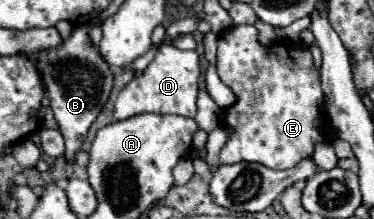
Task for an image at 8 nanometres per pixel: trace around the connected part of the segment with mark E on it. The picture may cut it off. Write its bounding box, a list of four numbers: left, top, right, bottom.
[217,25,327,169]

